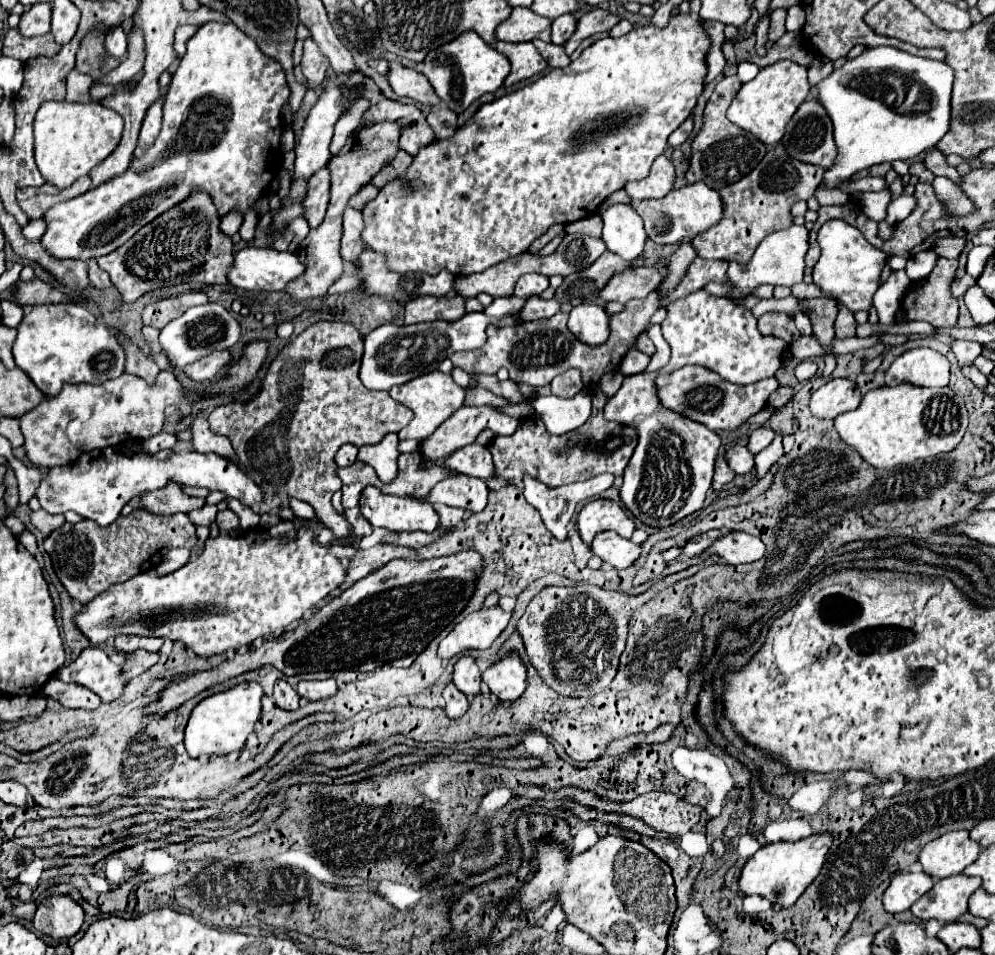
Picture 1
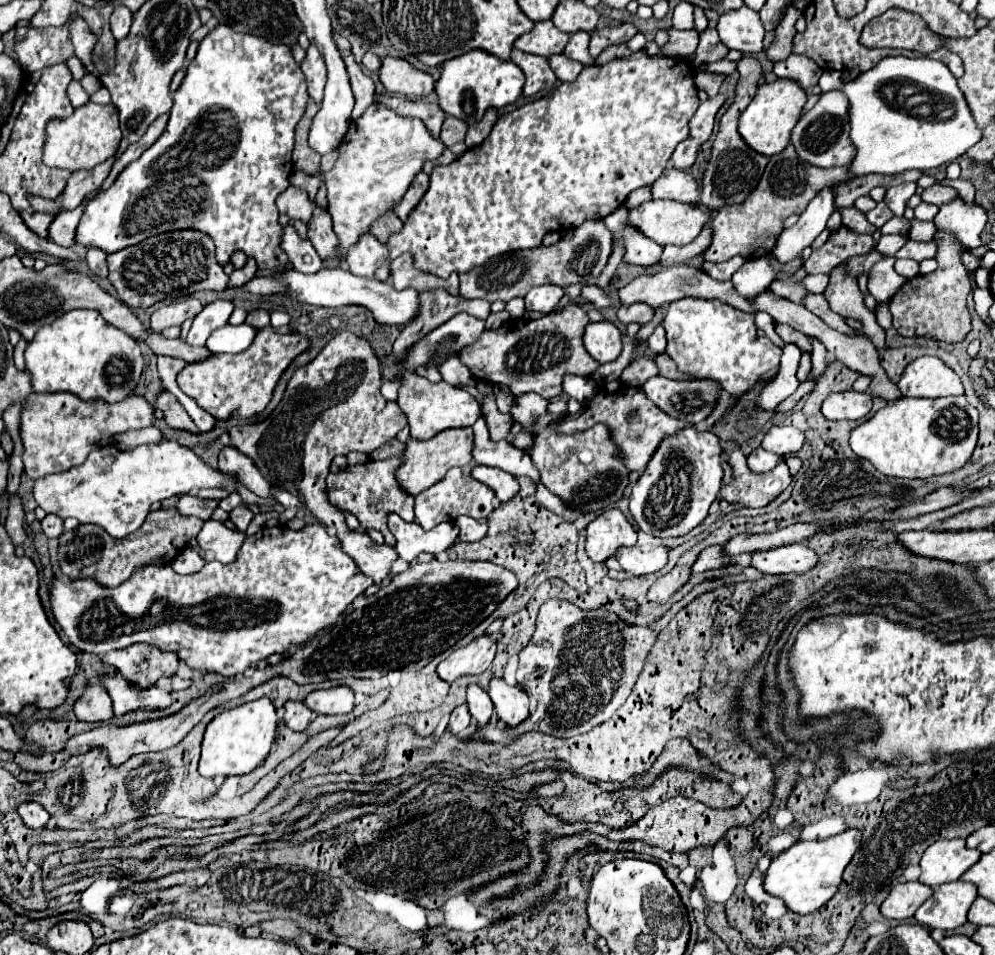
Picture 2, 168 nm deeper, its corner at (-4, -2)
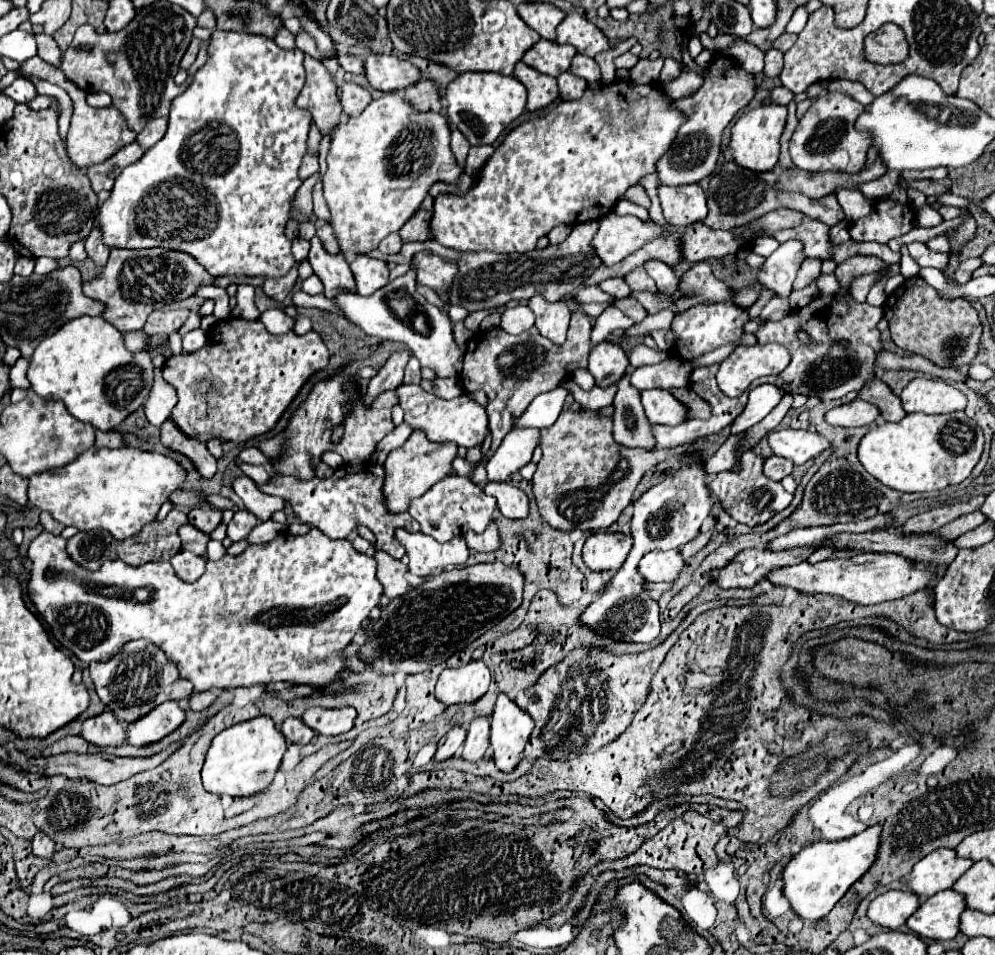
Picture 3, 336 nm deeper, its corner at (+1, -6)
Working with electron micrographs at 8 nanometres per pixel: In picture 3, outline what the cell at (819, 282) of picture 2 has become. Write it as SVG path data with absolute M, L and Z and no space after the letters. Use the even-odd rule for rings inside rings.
M822 274L816 282L818 282L818 288L820 288L820 294L832 294L832 292L836 292L838 286L840 286L840 282L836 280L834 274L830 274L830 276L824 276L824 274Z

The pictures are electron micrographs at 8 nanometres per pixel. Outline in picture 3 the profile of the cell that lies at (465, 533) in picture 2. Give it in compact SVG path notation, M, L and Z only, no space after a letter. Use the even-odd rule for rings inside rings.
M494 522L486 528L484 534L468 532L464 538L468 542L468 548L474 552L494 552L500 548L500 534L498 534L498 528Z

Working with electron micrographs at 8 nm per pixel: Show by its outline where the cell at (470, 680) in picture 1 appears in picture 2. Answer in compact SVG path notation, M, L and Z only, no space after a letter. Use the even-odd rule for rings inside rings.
M479 684L467 686L467 706L477 726L485 726L493 714L493 702Z

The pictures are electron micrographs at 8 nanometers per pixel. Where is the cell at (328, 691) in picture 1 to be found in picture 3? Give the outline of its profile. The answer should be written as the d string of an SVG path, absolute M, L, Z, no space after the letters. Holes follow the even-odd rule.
M308 708L302 716L304 724L310 726L314 732L324 736L338 736L352 730L356 718L354 708L340 708L340 710L324 710L324 708Z

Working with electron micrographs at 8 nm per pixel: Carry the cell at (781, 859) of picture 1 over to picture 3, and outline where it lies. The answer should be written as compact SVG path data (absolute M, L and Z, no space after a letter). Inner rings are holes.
M870 826L868 830L844 838L838 842L814 842L802 848L784 868L784 896L790 900L792 910L800 918L820 920L824 918L834 904L846 894L846 890L870 870L878 858L878 844L882 836L882 826Z

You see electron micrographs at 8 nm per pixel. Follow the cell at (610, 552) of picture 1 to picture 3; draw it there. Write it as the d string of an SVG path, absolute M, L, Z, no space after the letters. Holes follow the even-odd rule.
M652 550L640 560L638 570L648 582L674 582L684 566L686 560L678 550Z

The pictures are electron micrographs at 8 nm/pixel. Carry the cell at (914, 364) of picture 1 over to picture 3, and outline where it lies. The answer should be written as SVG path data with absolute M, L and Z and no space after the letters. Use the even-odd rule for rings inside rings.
M912 380L900 394L902 406L908 414L950 414L966 408L966 396L944 380Z

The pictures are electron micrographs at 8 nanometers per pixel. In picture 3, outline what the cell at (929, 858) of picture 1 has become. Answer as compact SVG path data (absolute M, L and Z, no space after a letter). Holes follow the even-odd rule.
M946 848L934 850L932 854L916 862L908 878L908 888L922 900L930 898L932 894L952 888L954 882L972 864L974 864L972 860L958 858L954 850L946 850Z

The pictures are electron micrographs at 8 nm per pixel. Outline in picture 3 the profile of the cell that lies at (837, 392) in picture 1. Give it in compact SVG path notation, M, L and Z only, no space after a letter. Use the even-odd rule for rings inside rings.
M856 398L850 404L832 408L826 414L826 422L834 424L834 426L868 426L878 416L880 416L880 410L874 404L870 404L862 398Z

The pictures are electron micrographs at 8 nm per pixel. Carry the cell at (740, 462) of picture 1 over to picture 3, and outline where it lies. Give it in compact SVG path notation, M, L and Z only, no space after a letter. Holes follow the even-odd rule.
M770 456L764 462L764 474L770 476L772 480L782 480L782 478L790 476L792 470L794 470L794 462L790 462L786 458L780 458L780 456Z

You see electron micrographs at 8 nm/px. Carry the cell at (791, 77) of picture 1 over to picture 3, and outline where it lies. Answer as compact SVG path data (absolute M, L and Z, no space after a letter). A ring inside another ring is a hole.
M766 104L740 116L738 122L732 126L732 138L730 138L730 150L734 162L754 172L774 170L780 156L780 136L784 124L786 124L786 108L780 104Z

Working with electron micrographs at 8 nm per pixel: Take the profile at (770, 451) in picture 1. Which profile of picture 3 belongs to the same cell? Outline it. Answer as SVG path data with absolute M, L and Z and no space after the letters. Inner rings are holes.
M750 450L742 456L740 472L730 472L730 470L720 472L710 484L710 492L722 502L726 512L732 518L736 518L740 524L746 524L750 528L768 522L776 512L788 508L792 502L792 494L788 494L780 482L774 482L764 476L762 464L764 464L764 458Z

